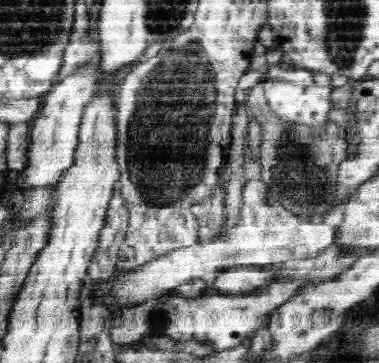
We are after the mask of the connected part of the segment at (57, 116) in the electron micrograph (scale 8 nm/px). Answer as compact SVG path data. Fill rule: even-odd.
M98 60L79 68L64 80L56 82L53 89L43 97L42 108L31 121L30 146L27 152L27 167L22 170L24 191L33 188L54 186L65 169L74 163L74 153L78 144L79 128L85 103L91 99L97 81L93 76L99 73Z

